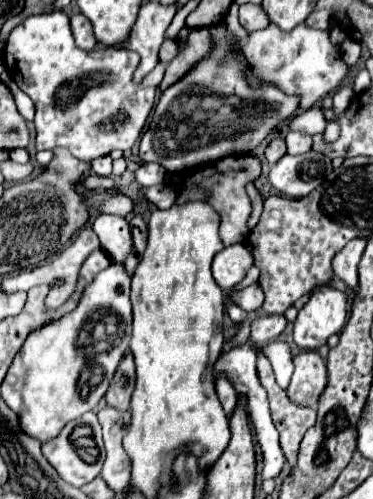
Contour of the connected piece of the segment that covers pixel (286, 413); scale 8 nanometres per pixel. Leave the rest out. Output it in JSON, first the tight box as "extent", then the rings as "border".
{"extent":[257,352,317,456],"border":[[[263,352],[259,354],[259,360],[257,360],[257,374],[269,396],[273,424],[281,436],[281,448],[283,448],[285,456],[297,456],[299,442],[301,442],[303,434],[313,426],[313,422],[317,418],[317,410],[295,406],[287,398],[287,394],[275,384],[271,362]]]}

